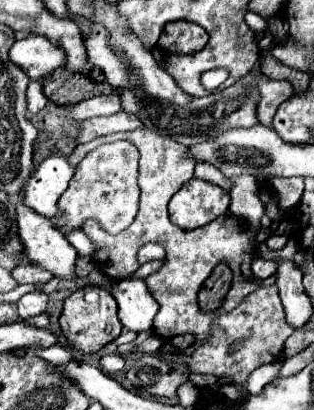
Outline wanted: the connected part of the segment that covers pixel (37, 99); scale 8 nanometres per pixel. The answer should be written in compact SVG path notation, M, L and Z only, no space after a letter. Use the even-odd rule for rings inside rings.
M30 81L28 91L26 91L26 103L28 103L28 113L30 115L36 115L48 103L48 99L42 93L42 83L40 81Z

